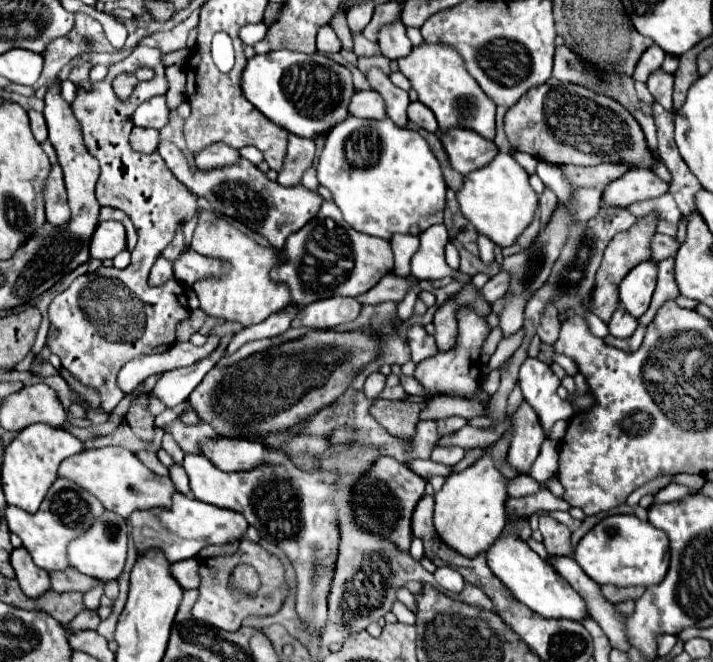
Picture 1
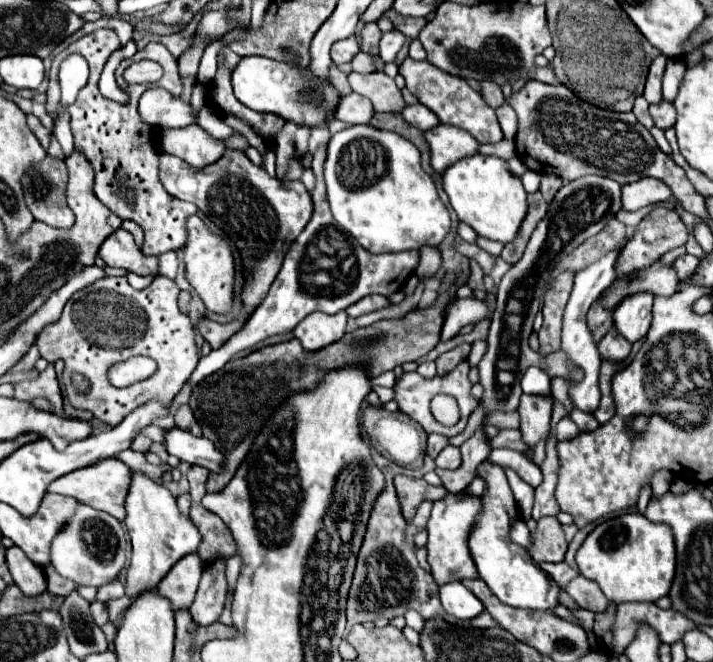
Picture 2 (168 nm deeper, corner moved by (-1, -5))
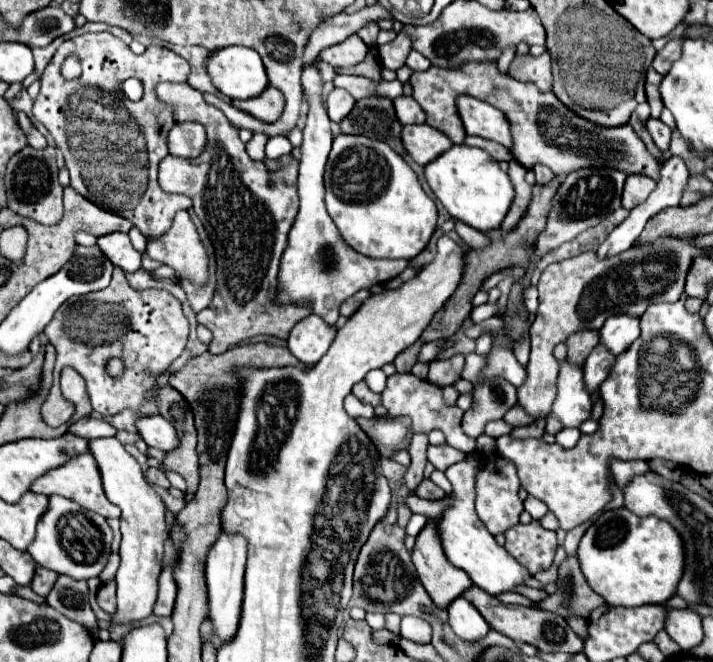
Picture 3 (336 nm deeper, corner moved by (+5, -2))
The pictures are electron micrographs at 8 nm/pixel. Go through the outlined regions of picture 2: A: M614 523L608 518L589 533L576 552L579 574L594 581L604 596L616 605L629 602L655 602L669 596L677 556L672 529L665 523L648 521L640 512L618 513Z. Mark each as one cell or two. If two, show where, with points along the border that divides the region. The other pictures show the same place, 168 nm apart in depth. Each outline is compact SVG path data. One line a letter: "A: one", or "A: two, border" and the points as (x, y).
A: one

